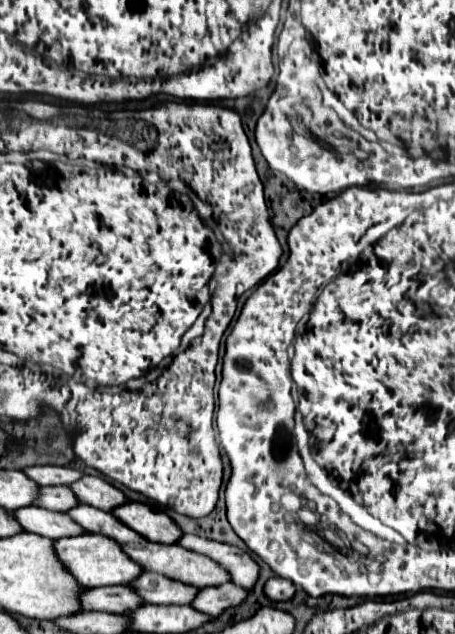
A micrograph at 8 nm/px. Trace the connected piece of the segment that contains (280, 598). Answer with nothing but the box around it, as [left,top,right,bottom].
[264,576,296,602]

